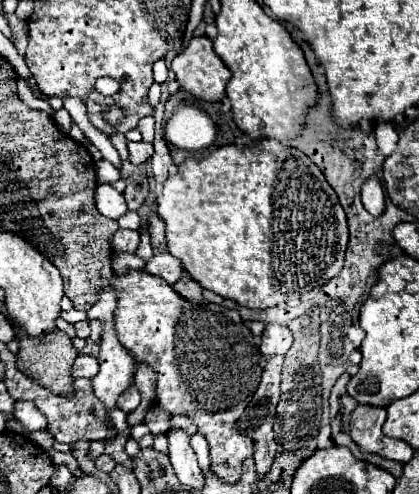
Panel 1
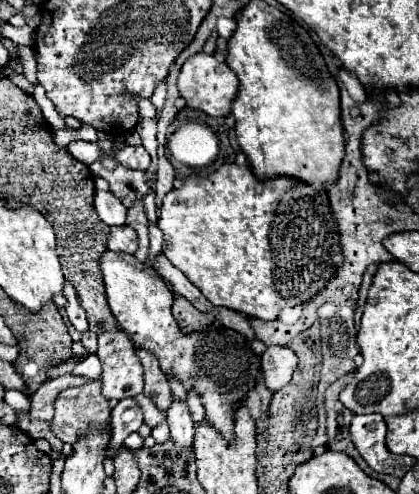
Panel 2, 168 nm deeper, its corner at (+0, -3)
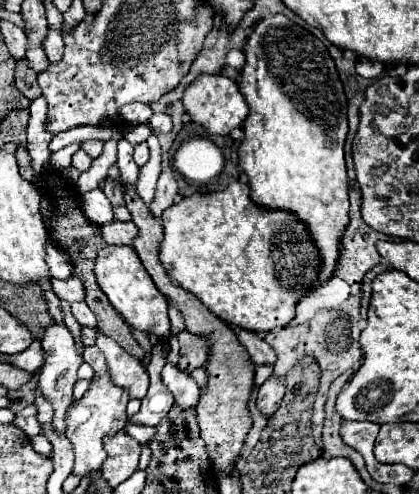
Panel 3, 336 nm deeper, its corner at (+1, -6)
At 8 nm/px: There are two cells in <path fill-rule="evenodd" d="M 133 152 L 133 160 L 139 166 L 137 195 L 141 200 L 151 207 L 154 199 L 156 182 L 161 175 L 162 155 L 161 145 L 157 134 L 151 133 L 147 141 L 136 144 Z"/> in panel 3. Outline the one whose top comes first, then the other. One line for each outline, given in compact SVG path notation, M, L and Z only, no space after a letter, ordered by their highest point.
M151 133L147 139L147 144L150 152L150 158L140 169L138 174L138 184L137 184L137 195L141 197L141 200L151 207L151 203L154 199L156 182L161 175L162 169L162 155L161 155L161 145L157 139L157 134Z
M147 141L136 144L134 149L135 150L133 152L133 160L135 160L135 164L139 166L139 169L141 169L142 166L145 166L145 164L147 164L150 158Z

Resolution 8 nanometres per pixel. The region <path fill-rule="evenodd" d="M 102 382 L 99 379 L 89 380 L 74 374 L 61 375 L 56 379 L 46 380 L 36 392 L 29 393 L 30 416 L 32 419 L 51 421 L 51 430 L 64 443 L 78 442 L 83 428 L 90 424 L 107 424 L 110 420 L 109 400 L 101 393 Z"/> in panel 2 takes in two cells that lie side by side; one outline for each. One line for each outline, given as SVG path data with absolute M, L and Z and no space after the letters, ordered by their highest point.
M74 374L61 375L56 379L46 380L36 392L29 393L30 396L30 416L32 419L46 422L53 419L55 414L55 402L62 391L82 386L89 381Z
M93 379L85 382L82 386L68 388L59 395L55 402L55 414L51 420L51 430L54 435L64 443L73 444L78 442L79 434L83 428L90 424L107 424L110 420L109 400L101 393L102 382Z

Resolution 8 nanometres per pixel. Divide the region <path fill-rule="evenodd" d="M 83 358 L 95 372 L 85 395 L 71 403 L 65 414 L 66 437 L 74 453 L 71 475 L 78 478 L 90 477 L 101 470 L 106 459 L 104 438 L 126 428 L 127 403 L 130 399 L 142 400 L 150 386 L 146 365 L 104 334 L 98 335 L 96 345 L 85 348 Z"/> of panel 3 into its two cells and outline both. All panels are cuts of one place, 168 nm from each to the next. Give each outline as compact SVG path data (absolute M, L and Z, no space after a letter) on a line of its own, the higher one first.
M104 334L98 335L96 346L105 356L106 368L113 384L125 389L130 399L142 400L150 386L146 365Z
M96 345L86 347L83 358L95 372L85 395L80 400L71 403L65 414L66 437L71 442L74 453L71 475L78 478L90 477L93 472L101 470L106 459L104 438L126 428L128 420L126 406L130 402L129 393L125 389L115 386L111 381L106 368L105 356Z

